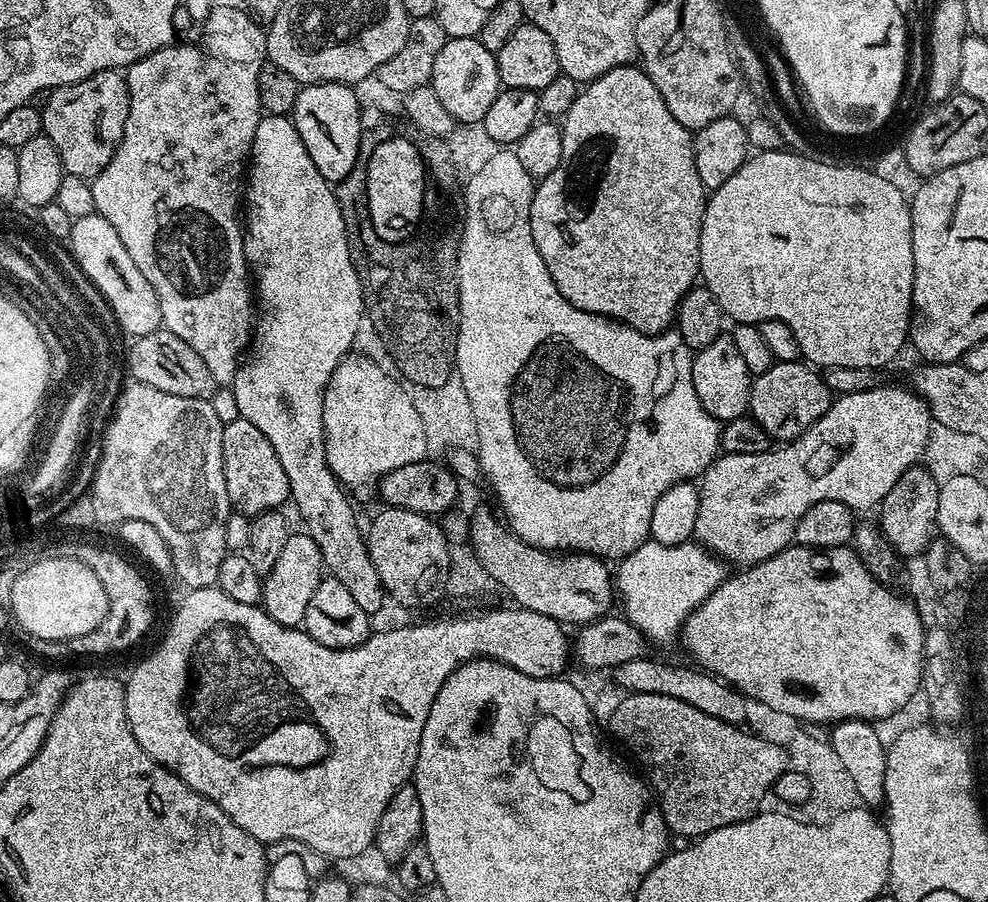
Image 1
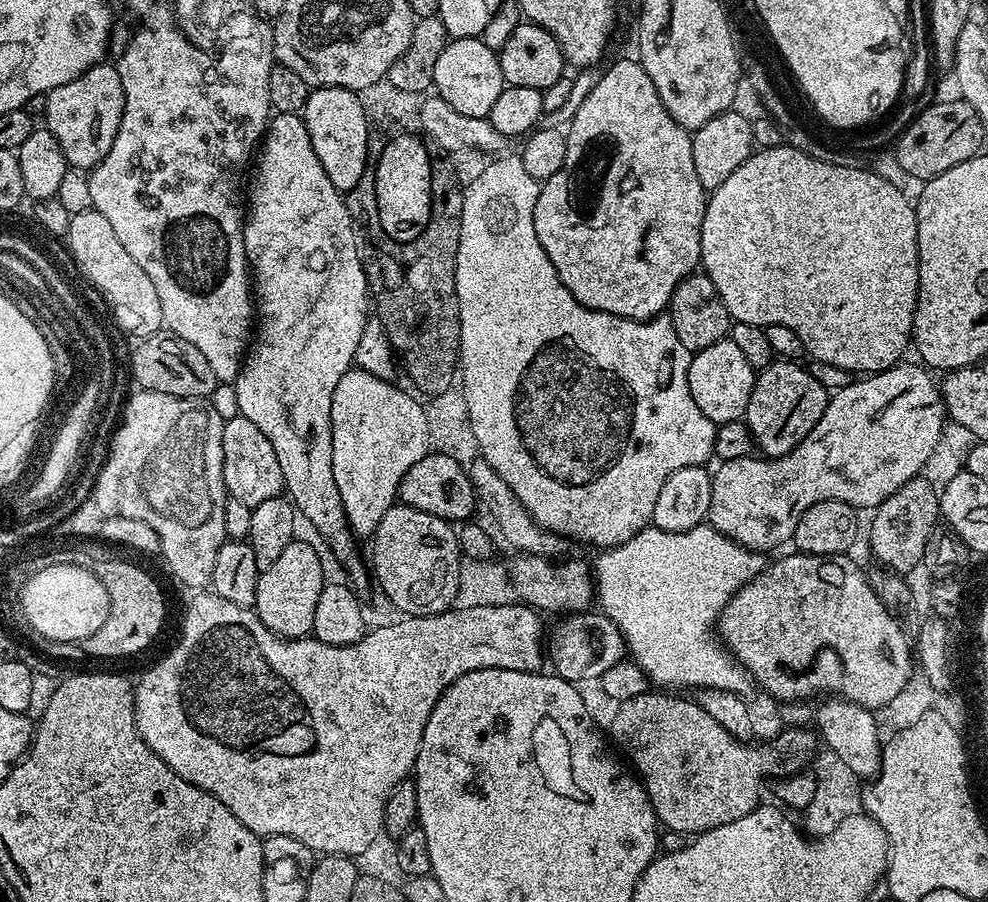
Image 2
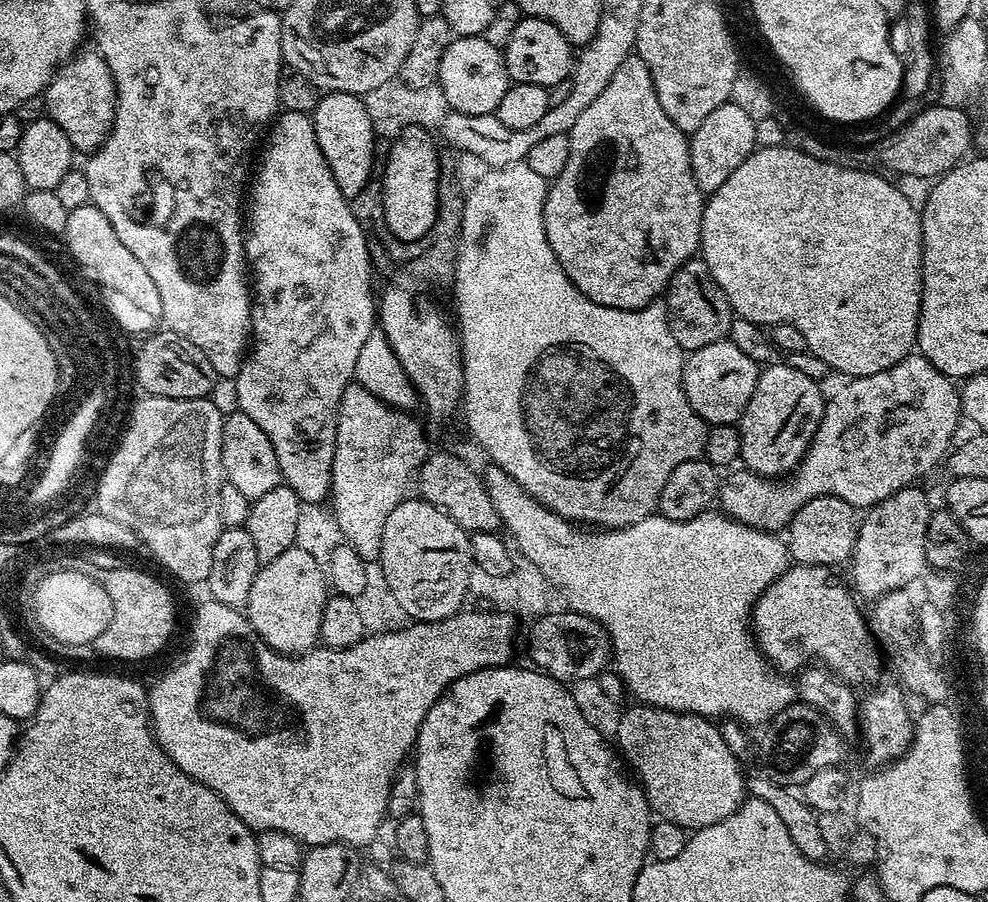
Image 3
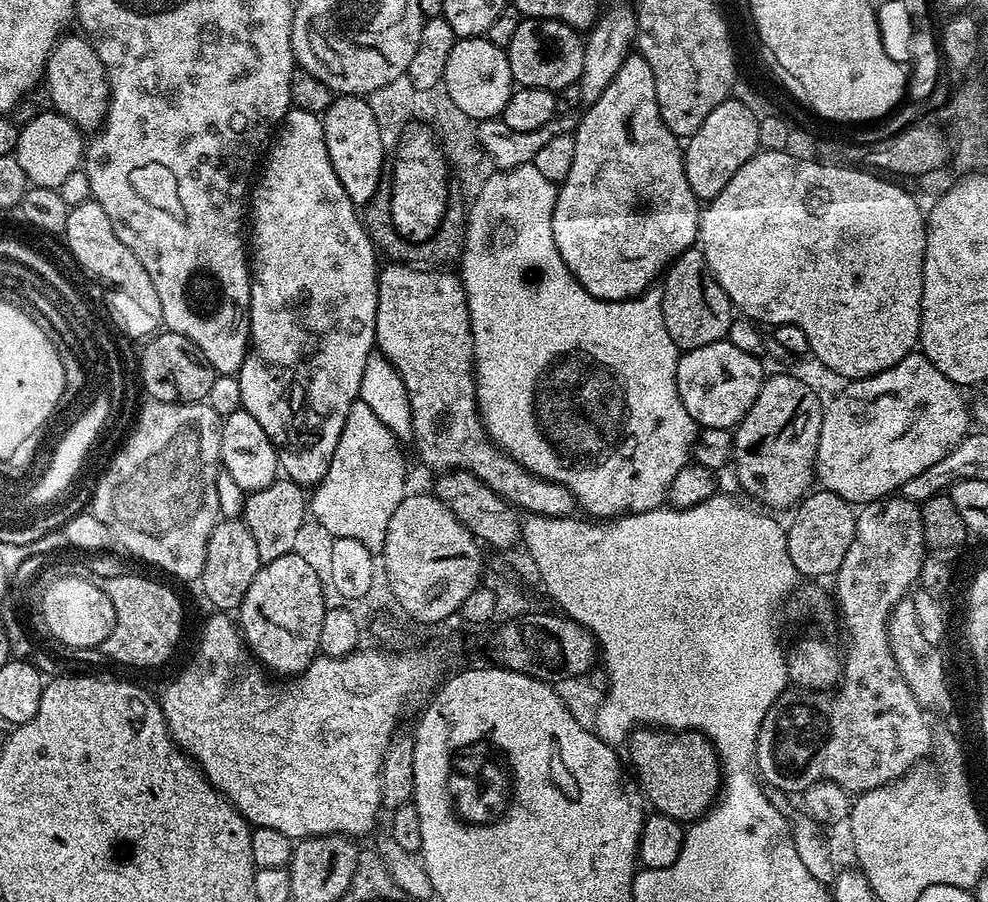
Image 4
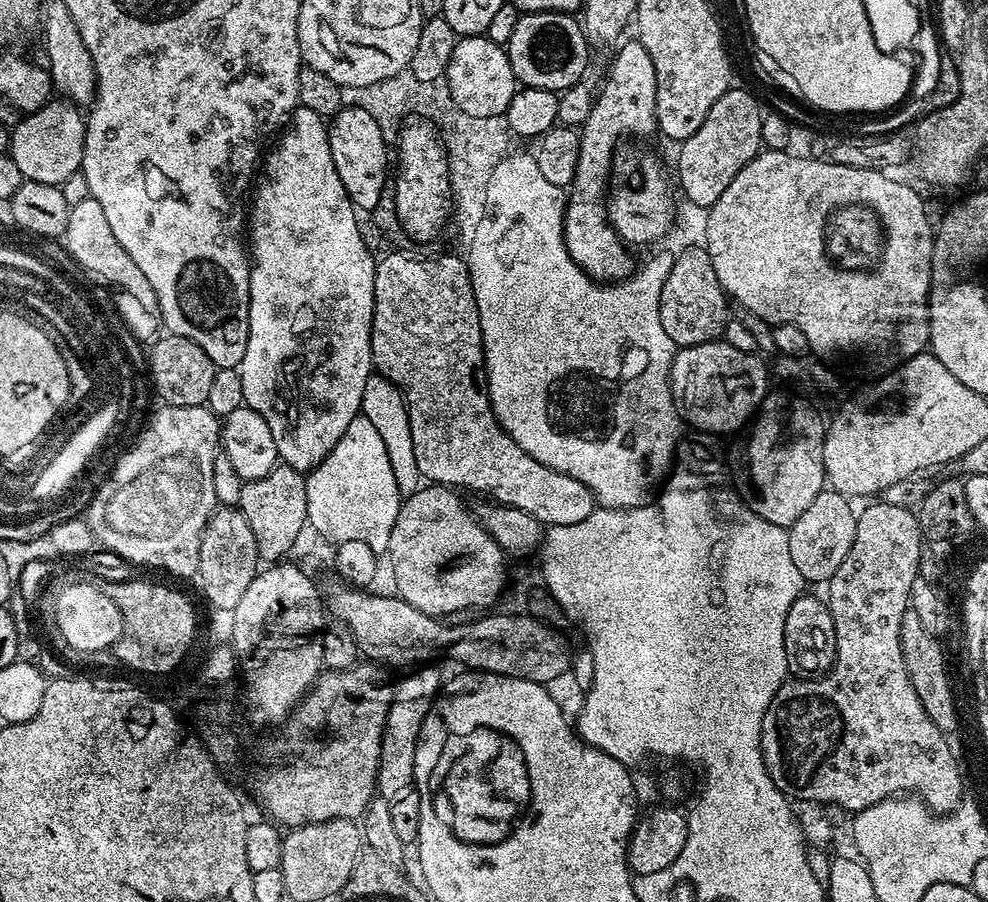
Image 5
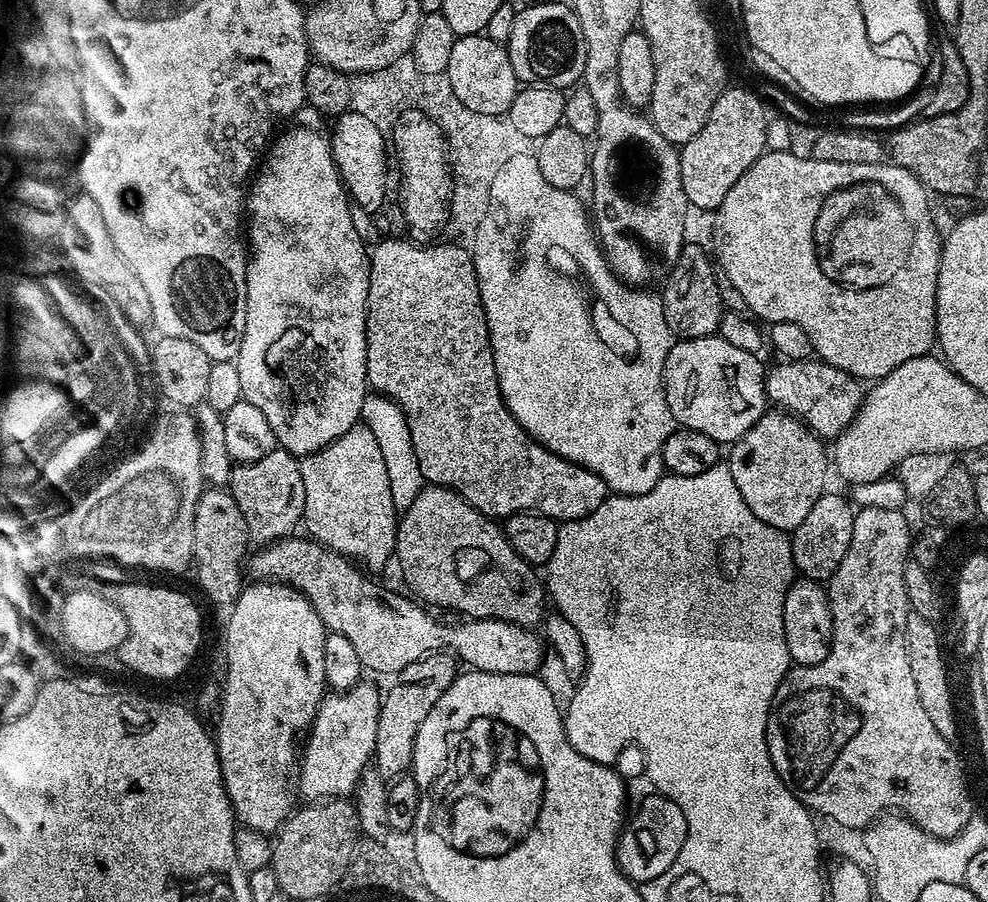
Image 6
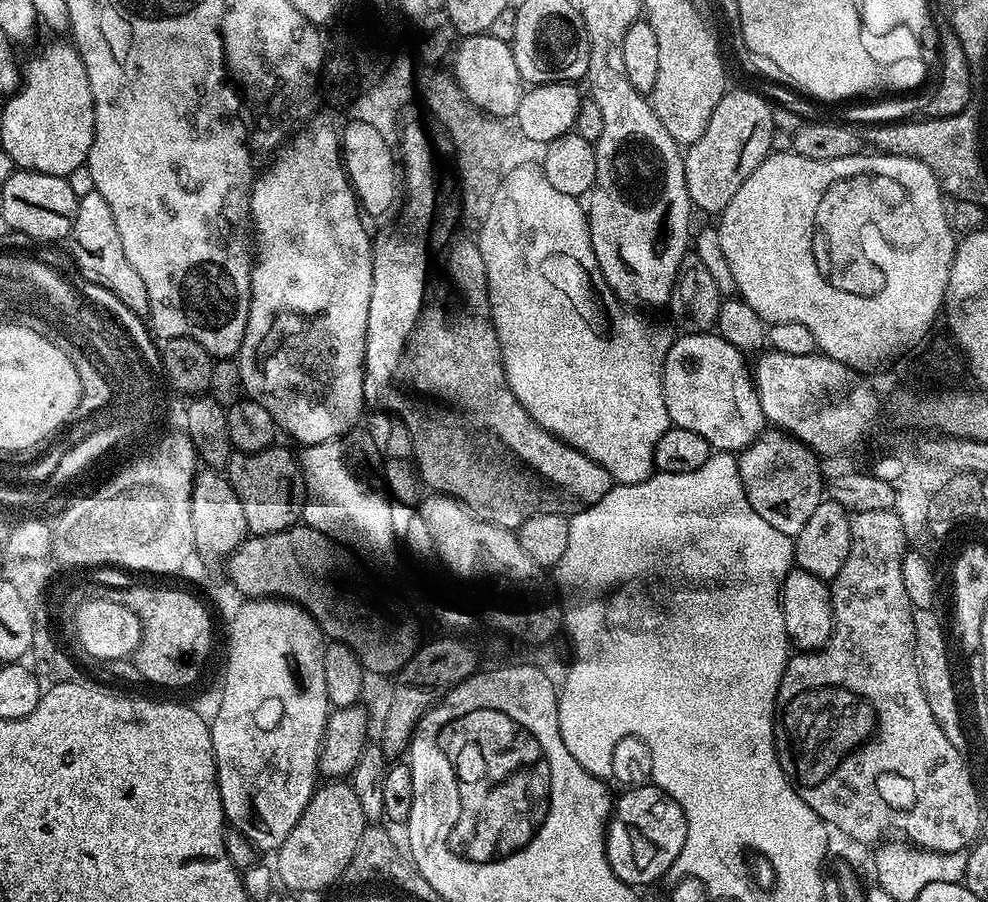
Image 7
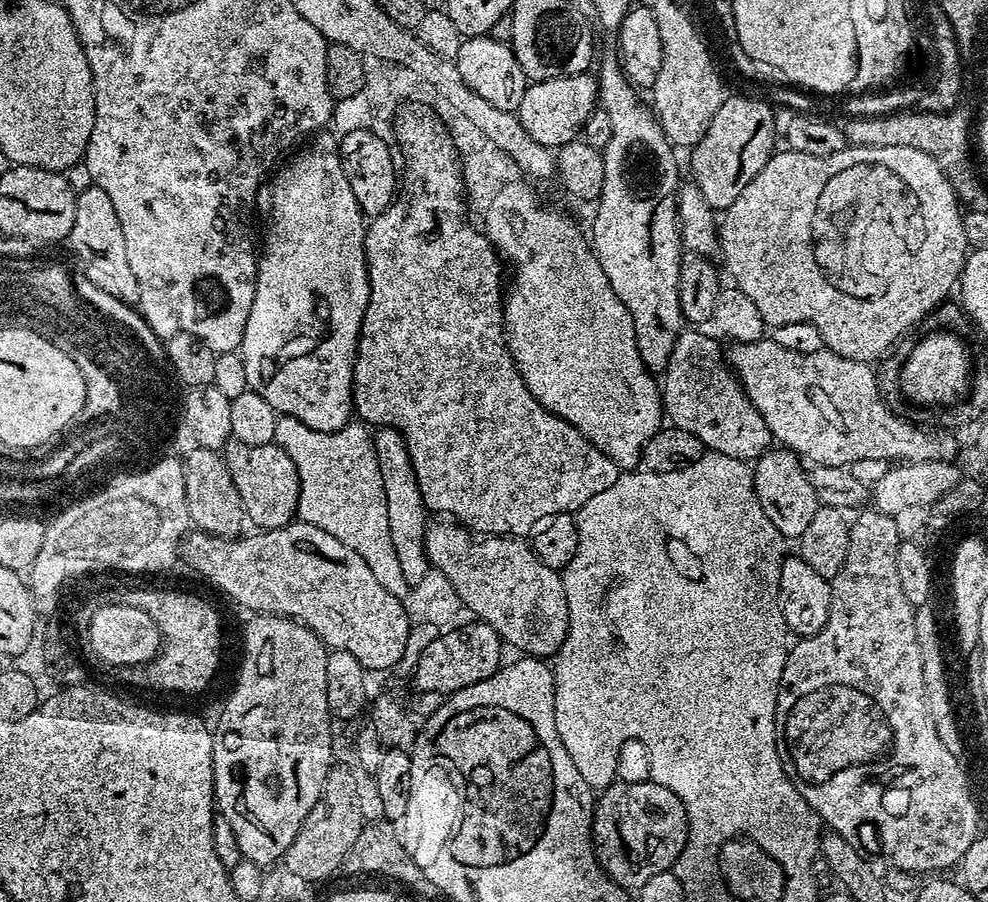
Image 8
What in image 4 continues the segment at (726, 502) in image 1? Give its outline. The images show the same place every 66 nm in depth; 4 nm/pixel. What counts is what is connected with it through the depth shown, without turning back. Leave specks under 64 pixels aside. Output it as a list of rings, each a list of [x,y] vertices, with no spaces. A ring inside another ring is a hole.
[[[917,350],[909,354],[906,358],[902,358],[902,362],[898,362],[894,366],[890,366],[890,370],[882,370],[873,376],[867,376],[861,380],[849,380],[843,385],[845,388],[833,398],[827,401],[824,417],[822,418],[822,434],[818,438],[818,454],[816,455],[816,474],[815,479],[818,481],[819,487],[825,492],[833,492],[838,494],[838,498],[842,498],[846,503],[853,506],[863,506],[869,504],[871,500],[882,500],[886,496],[890,496],[901,491],[904,483],[909,482],[910,478],[921,474],[934,463],[939,462],[942,458],[946,458],[948,452],[952,452],[955,447],[959,446],[970,432],[968,427],[968,416],[970,420],[970,404],[964,401],[961,385],[955,384],[950,378],[946,378],[946,374],[942,374],[942,370],[938,370],[924,356],[924,353]]]

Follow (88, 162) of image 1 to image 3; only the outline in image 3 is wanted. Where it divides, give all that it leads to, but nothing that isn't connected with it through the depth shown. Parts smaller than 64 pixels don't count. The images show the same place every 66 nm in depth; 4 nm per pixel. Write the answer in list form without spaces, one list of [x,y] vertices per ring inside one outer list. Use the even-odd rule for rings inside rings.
[[[81,51],[68,63],[61,64],[43,91],[48,107],[47,119],[62,126],[62,134],[70,138],[73,149],[83,154],[91,154],[104,145],[116,117],[116,83],[110,74],[110,66],[106,66],[99,51],[91,51]]]

